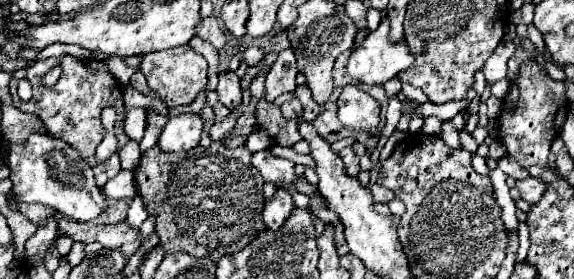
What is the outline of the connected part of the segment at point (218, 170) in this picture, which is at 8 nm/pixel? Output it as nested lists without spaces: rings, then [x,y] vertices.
[[[214,141],[210,147],[194,147],[192,151],[180,153],[164,153],[158,145],[144,151],[142,163],[136,167],[138,171],[138,193],[146,201],[146,209],[150,215],[158,215],[156,219],[156,233],[162,239],[162,247],[168,253],[188,251],[190,255],[204,257],[210,255],[214,263],[218,263],[224,255],[234,255],[246,247],[254,235],[264,231],[264,223],[260,219],[260,211],[264,207],[264,193],[262,185],[264,179],[258,175],[256,167],[250,163],[250,151],[246,145],[236,149],[226,149],[220,141]]]

